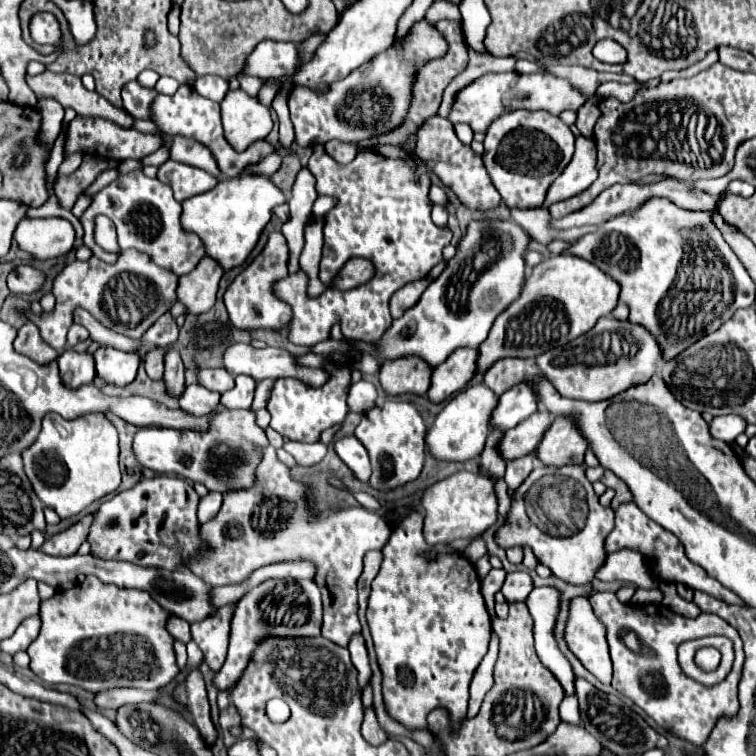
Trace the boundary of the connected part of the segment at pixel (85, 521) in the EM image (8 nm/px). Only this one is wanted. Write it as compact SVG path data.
M91 515L83 517L79 523L69 527L67 531L61 531L57 535L47 539L41 547L41 551L51 556L70 556L75 555L79 545L87 537L87 529L91 525Z

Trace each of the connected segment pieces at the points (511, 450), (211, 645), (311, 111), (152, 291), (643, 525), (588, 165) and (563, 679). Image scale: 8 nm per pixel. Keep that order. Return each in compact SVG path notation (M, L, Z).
M537 411L529 419L521 421L513 429L507 429L503 437L497 443L497 453L505 461L513 461L517 457L529 455L535 451L535 445L539 443L539 437L543 437L543 429L551 423L551 415Z
M225 605L217 609L211 617L191 623L193 641L199 645L199 649L205 655L207 665L215 673L223 667L225 657L227 657L231 617L233 617L233 605Z
M419 21L401 45L389 47L385 53L375 57L375 61L361 65L345 79L335 81L331 85L331 91L321 95L303 87L293 87L289 93L289 111L291 123L297 133L295 143L303 147L323 145L331 139L359 143L397 127L407 117L407 101L415 67L423 61L443 57L445 51L447 43L437 33L437 29L433 25L427 25L425 21Z
M127 249L113 265L103 263L97 257L65 265L63 271L53 279L53 295L57 299L55 309L51 313L33 313L29 309L19 309L19 313L33 321L41 331L41 339L61 353L65 349L65 335L73 325L73 311L77 307L87 309L105 327L139 339L157 317L171 309L175 303L175 285L175 273L155 265L147 253Z
M633 501L631 503L623 503L615 511L615 529L611 531L611 535L605 541L607 553L613 553L613 551L623 549L623 547L631 547L631 549L637 549L639 553L643 553L643 557L649 561L649 565L653 569L655 579L659 579L659 581L683 583L683 585L687 585L691 589L705 591L705 593L709 593L709 595L713 595L717 599L723 599L727 603L743 605L743 601L735 593L731 593L729 589L725 589L719 581L715 581L713 577L709 577L699 565L695 565L693 561L689 561L689 557L685 555L685 549L679 543L679 539L673 533L669 533L667 529L663 529L661 525L657 525L655 521L651 521L641 509L637 509L637 505Z
M577 137L573 159L563 169L563 173L551 183L551 187L547 189L547 197L543 201L545 209L551 203L579 195L581 191L585 191L595 181L595 175L597 175L595 155L597 155L595 143L589 141L587 137Z
M533 587L525 603L535 621L535 649L539 659L563 685L565 695L575 695L575 675L565 655L557 649L553 637L553 625L559 611L559 593L553 587Z

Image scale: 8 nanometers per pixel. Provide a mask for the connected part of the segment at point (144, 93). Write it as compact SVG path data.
M129 81L123 87L123 107L139 119L149 119L147 117L147 105L151 105L151 101L155 99L157 91L155 89L147 89L143 87L139 81Z

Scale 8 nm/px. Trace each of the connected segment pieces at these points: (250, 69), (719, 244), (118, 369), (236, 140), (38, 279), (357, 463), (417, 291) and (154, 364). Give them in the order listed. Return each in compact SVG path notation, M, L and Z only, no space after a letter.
M261 41L255 51L247 57L247 75L275 79L293 75L301 63L301 51L297 43L283 41Z
M649 197L649 199L643 203L643 207L639 207L639 209L633 211L633 213L623 213L623 215L619 215L619 217L607 221L605 225L601 225L597 231L583 235L583 237L577 239L575 243L571 243L571 247L569 247L565 253L575 255L575 257L581 257L581 259L585 259L585 261L597 265L603 273L607 273L611 279L615 279L615 281L621 285L619 301L629 307L629 321L635 323L635 325L645 327L645 329L655 337L655 341L657 341L659 347L661 347L661 357L663 357L663 361L675 359L683 349L691 347L695 341L699 341L699 337L705 337L707 333L715 333L715 327L721 327L723 321L727 321L727 317L731 317L731 313L735 313L737 309L743 309L743 307L751 307L753 301L755 301L755 285L753 285L751 277L749 277L747 271L743 269L743 263L737 261L737 257L735 257L735 253L731 251L731 247L723 241L721 233L715 231L715 225L711 225L709 217L707 217L705 213L699 213L699 211L679 209L677 205L673 205L671 201L667 201L667 199L663 199L663 197Z
M99 347L93 353L93 357L95 357L97 377L103 379L107 385L117 385L117 387L129 385L135 379L137 367L141 363L141 359L133 353L123 353L107 347Z
M229 91L221 101L221 119L225 139L235 151L245 151L251 143L265 139L273 127L269 107L245 91Z
M19 265L17 269L13 269L7 277L7 285L9 285L9 291L11 293L17 293L17 295L25 295L25 293L33 293L37 289L41 289L43 285L43 275L29 267L29 265Z
M343 437L339 441L333 443L335 453L339 455L339 459L353 471L353 475L359 481L367 481L367 477L371 475L371 465L369 465L369 457L365 447L359 443L357 437Z
M423 277L417 281L407 283L405 287L401 287L393 297L391 297L391 315L393 317L401 317L405 309L409 309L411 305L415 305L415 301L419 301L421 293L427 289L427 285L431 283L431 277Z
M151 349L145 357L145 371L153 381L163 379L163 355L165 355L163 349Z

